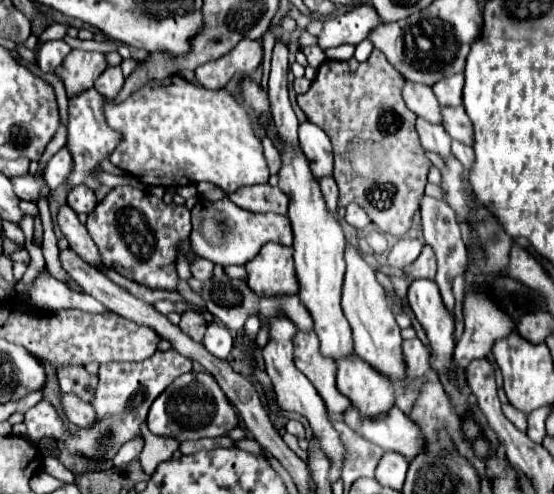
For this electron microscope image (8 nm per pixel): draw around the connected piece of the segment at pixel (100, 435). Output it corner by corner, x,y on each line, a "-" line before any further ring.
175,349
157,351
145,361
139,363
109,363
101,365
99,369
99,385
95,389
95,397
91,401
97,419
95,425
69,429
69,425
61,419
57,409
41,399
35,407
25,413
25,425
33,439
51,437
61,441
71,455
81,455
93,463
107,463
111,461
117,451
131,439
141,435
141,425
147,419
147,411
151,403
175,381
175,377
191,371
191,361

